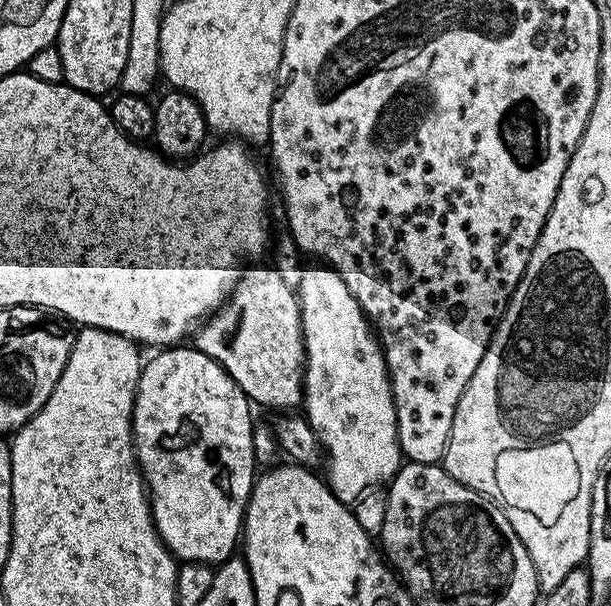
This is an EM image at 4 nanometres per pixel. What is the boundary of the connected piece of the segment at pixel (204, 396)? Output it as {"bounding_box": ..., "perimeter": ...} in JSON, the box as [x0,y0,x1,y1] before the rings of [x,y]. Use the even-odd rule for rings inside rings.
{"bounding_box":[134,345,256,565],"perimeter":[[[175,345],[159,350],[151,359],[145,360],[142,375],[138,379],[138,388],[134,391],[134,453],[138,457],[138,467],[142,470],[142,481],[146,484],[150,501],[150,514],[154,517],[154,528],[158,536],[175,560],[182,563],[204,563],[217,565],[235,554],[234,546],[239,546],[244,520],[246,518],[246,506],[250,500],[250,491],[254,487],[256,478],[256,464],[254,462],[254,446],[252,437],[256,420],[250,416],[252,404],[246,398],[246,394],[232,381],[230,376],[219,363],[212,361],[197,346]]]}

